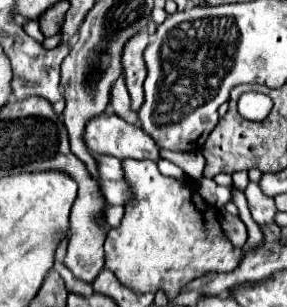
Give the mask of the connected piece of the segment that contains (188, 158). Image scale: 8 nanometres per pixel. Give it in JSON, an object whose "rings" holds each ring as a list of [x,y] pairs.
{"rings":[[[161,149],[161,155],[167,157],[169,161],[173,161],[175,165],[179,165],[193,181],[201,179],[205,159],[203,159],[203,155],[201,155],[199,151],[197,151],[197,153],[175,153],[175,151],[165,151],[165,149]]]}

